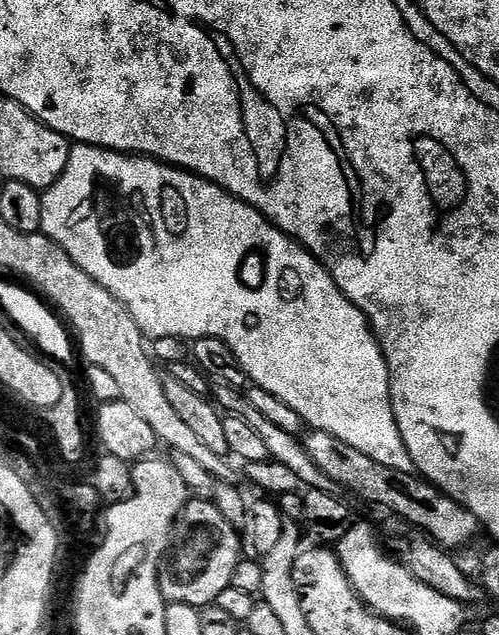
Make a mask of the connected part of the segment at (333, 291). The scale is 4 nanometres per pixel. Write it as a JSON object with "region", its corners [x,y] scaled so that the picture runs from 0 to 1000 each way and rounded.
{"region":[[[150,225],[142,231],[138,257],[130,257],[130,269],[118,277],[114,288],[106,288],[86,304],[82,351],[88,373],[122,387],[138,402],[138,408],[146,408],[146,414],[154,414],[154,420],[170,427],[170,433],[178,433],[194,447],[210,452],[210,458],[226,463],[253,483],[289,532],[443,534],[459,540],[467,559],[475,559],[497,595],[531,616],[555,622],[555,628],[579,635],[579,641],[595,647],[601,665],[615,668],[617,663],[625,677],[641,676],[659,685],[675,685],[675,691],[699,698],[699,704],[715,704],[723,717],[739,717],[739,723],[772,735],[788,735],[806,745],[834,743],[828,723],[796,672],[796,660],[788,654],[784,592],[776,583],[776,567],[768,562],[768,548],[760,545],[760,535],[752,532],[733,496],[683,460],[663,438],[663,428],[617,392],[609,392],[589,373],[565,367],[537,342],[523,339],[523,332],[515,332],[499,320],[475,313],[441,291],[429,291],[425,285],[415,285],[377,266],[357,266],[351,260],[337,260],[335,255],[309,247],[236,241],[224,235],[206,235],[198,228]]]}

